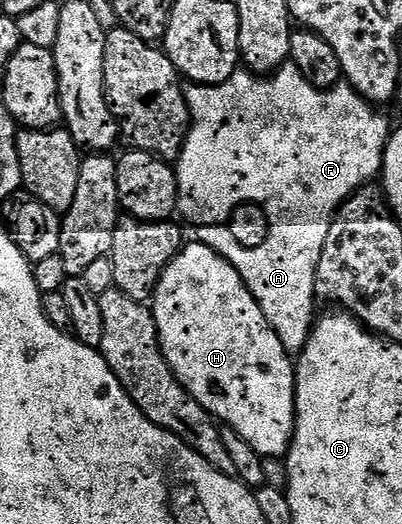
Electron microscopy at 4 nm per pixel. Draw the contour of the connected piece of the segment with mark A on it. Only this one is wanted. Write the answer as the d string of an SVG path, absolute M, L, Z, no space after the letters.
M200 225L194 232L194 239L198 243L209 246L215 253L221 254L238 270L287 352L302 352L314 327L313 312L315 304L317 305L316 272L324 246L319 244L319 248L315 248L315 244L311 244L311 248L307 248L307 252L299 252L299 256L295 256L295 252L291 252L291 256L283 256L283 240L287 240L283 232L271 233L257 249L245 248L240 244L228 225Z

